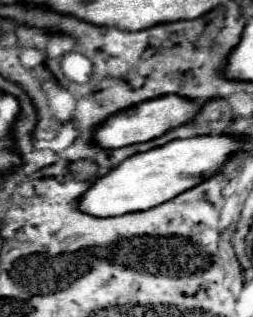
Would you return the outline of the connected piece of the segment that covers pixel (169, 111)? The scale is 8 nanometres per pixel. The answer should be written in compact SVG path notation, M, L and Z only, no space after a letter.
M172 94L154 98L154 100L146 100L132 108L126 108L124 112L116 112L108 120L104 120L104 124L100 124L94 130L92 142L96 142L96 146L100 146L104 150L110 150L110 148L114 150L114 148L122 148L122 146L130 146L130 144L138 144L138 142L148 142L152 138L162 136L170 128L186 124L198 112L198 108L200 106L196 102L180 98L180 96L172 96Z

